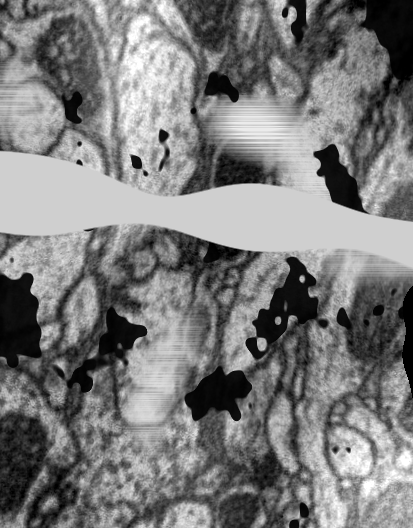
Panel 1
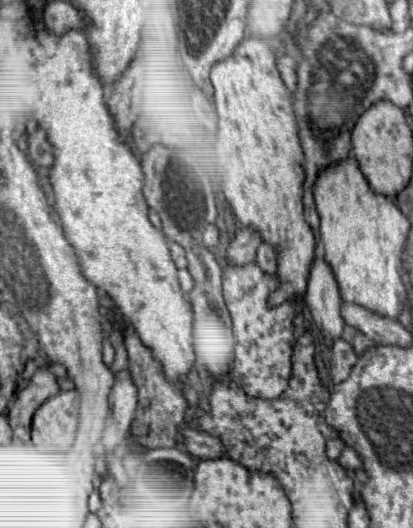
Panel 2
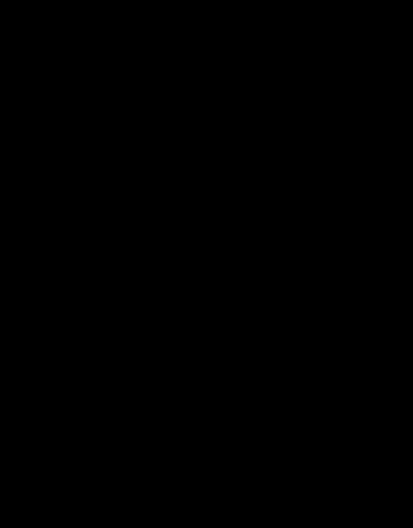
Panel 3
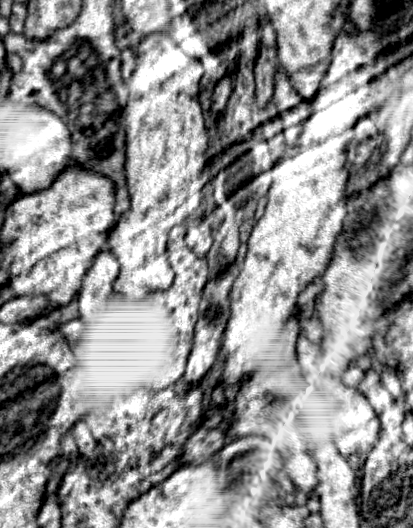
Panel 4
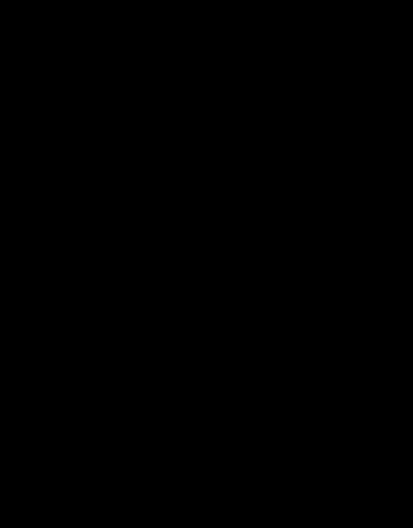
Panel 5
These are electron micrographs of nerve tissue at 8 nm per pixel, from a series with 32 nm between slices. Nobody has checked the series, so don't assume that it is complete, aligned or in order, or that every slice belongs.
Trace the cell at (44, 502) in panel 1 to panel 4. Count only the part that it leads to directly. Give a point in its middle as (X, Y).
(68, 450)

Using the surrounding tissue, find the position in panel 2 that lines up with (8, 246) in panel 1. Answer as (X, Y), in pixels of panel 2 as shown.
(395, 202)

